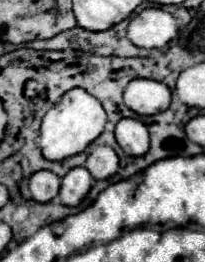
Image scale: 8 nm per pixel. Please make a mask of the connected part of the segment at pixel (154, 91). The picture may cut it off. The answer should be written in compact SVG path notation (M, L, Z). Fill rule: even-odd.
M133 79L125 89L125 105L137 115L155 115L169 107L171 91L153 79Z

